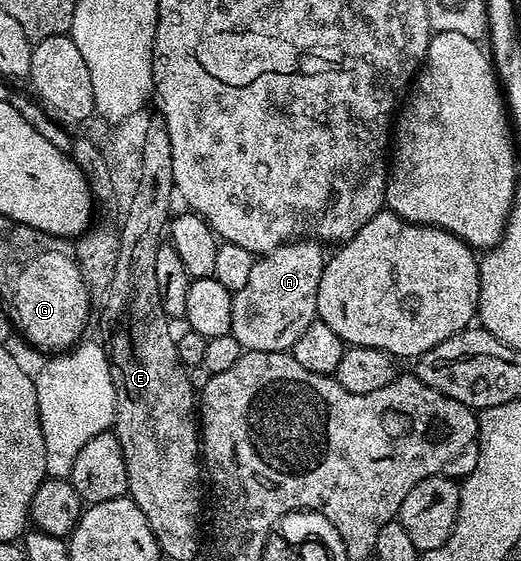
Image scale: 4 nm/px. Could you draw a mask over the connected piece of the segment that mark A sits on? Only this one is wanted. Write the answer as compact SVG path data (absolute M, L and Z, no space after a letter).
M292 240L256 260L245 287L232 296L230 334L244 351L286 353L301 339L309 323L317 319L317 287L325 264L325 252L311 241Z

